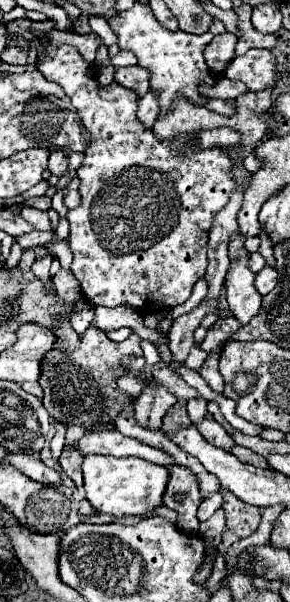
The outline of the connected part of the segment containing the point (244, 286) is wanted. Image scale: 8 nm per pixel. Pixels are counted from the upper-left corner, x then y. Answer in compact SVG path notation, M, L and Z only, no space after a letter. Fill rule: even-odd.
M234 235L230 241L230 271L226 275L226 301L234 317L246 325L260 313L262 295L254 287L254 273L248 269L248 251L244 251L244 237Z

